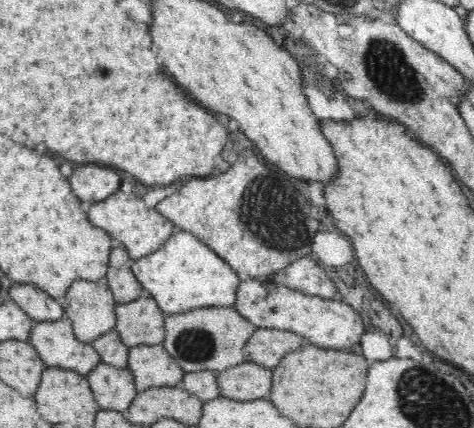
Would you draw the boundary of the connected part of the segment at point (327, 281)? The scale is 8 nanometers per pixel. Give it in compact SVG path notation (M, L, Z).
M310 255L280 269L274 281L304 295L333 299L338 290L324 268Z

